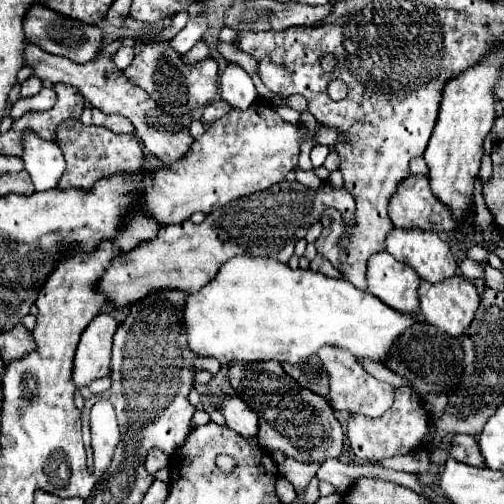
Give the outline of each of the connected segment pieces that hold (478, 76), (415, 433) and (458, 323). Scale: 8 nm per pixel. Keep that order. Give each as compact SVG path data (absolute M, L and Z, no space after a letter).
M495 49L479 65L447 81L443 89L439 119L423 154L425 163L429 167L431 191L443 205L449 207L455 219L469 215L473 209L473 181L481 169L483 139L491 131L495 121L493 85L499 79L501 61L503 53Z
M409 387L395 389L395 401L383 417L371 419L371 417L363 417L361 413L357 413L357 415L351 415L347 421L349 445L353 453L365 461L379 461L385 457L407 455L409 451L415 451L423 443L427 433L429 433L429 415L421 407L419 395Z
M451 277L447 281L435 283L435 285L431 285L427 281L421 281L419 299L421 299L423 317L433 327L437 327L437 329L441 329L441 331L445 331L445 333L449 333L453 337L459 337L469 329L469 325L471 325L471 321L475 317L475 311L479 307L479 301L481 301L475 285L465 277Z

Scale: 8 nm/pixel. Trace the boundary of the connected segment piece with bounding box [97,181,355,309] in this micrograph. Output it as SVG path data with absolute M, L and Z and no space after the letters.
M281 181L263 193L241 197L215 209L199 225L193 221L183 221L177 225L159 227L159 233L151 241L143 241L143 245L137 245L131 253L115 257L115 261L111 261L111 269L103 273L97 289L111 307L123 309L159 289L195 293L219 273L219 267L225 261L235 255L275 257L281 263L287 263L293 255L295 243L305 237L307 229L317 223L329 207L341 211L350 227L354 225L355 203L345 187L337 189L329 181L323 181L321 187L313 191L299 181Z

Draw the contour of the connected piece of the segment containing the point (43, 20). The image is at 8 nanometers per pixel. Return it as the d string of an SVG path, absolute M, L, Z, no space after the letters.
M45 5L31 7L31 11L25 17L25 35L27 35L29 43L41 47L43 51L47 51L51 55L69 57L75 63L87 63L87 61L95 59L101 49L101 43L103 43L103 31L97 25L85 25L81 21L55 13L51 9L47 9Z

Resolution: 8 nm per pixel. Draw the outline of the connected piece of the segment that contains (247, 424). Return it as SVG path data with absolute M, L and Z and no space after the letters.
M223 397L223 415L227 427L243 437L257 437L259 421L257 415L239 397Z

